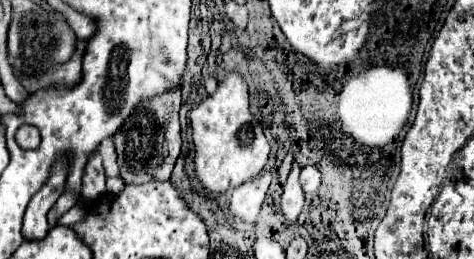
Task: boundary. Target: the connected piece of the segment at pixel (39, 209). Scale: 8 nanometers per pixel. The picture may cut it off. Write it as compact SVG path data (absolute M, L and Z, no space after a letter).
M59 162L53 168L53 174L49 182L31 198L25 218L23 218L23 238L25 240L43 240L49 232L47 224L47 210L55 204L55 200L63 194L63 184L65 184L65 166Z

